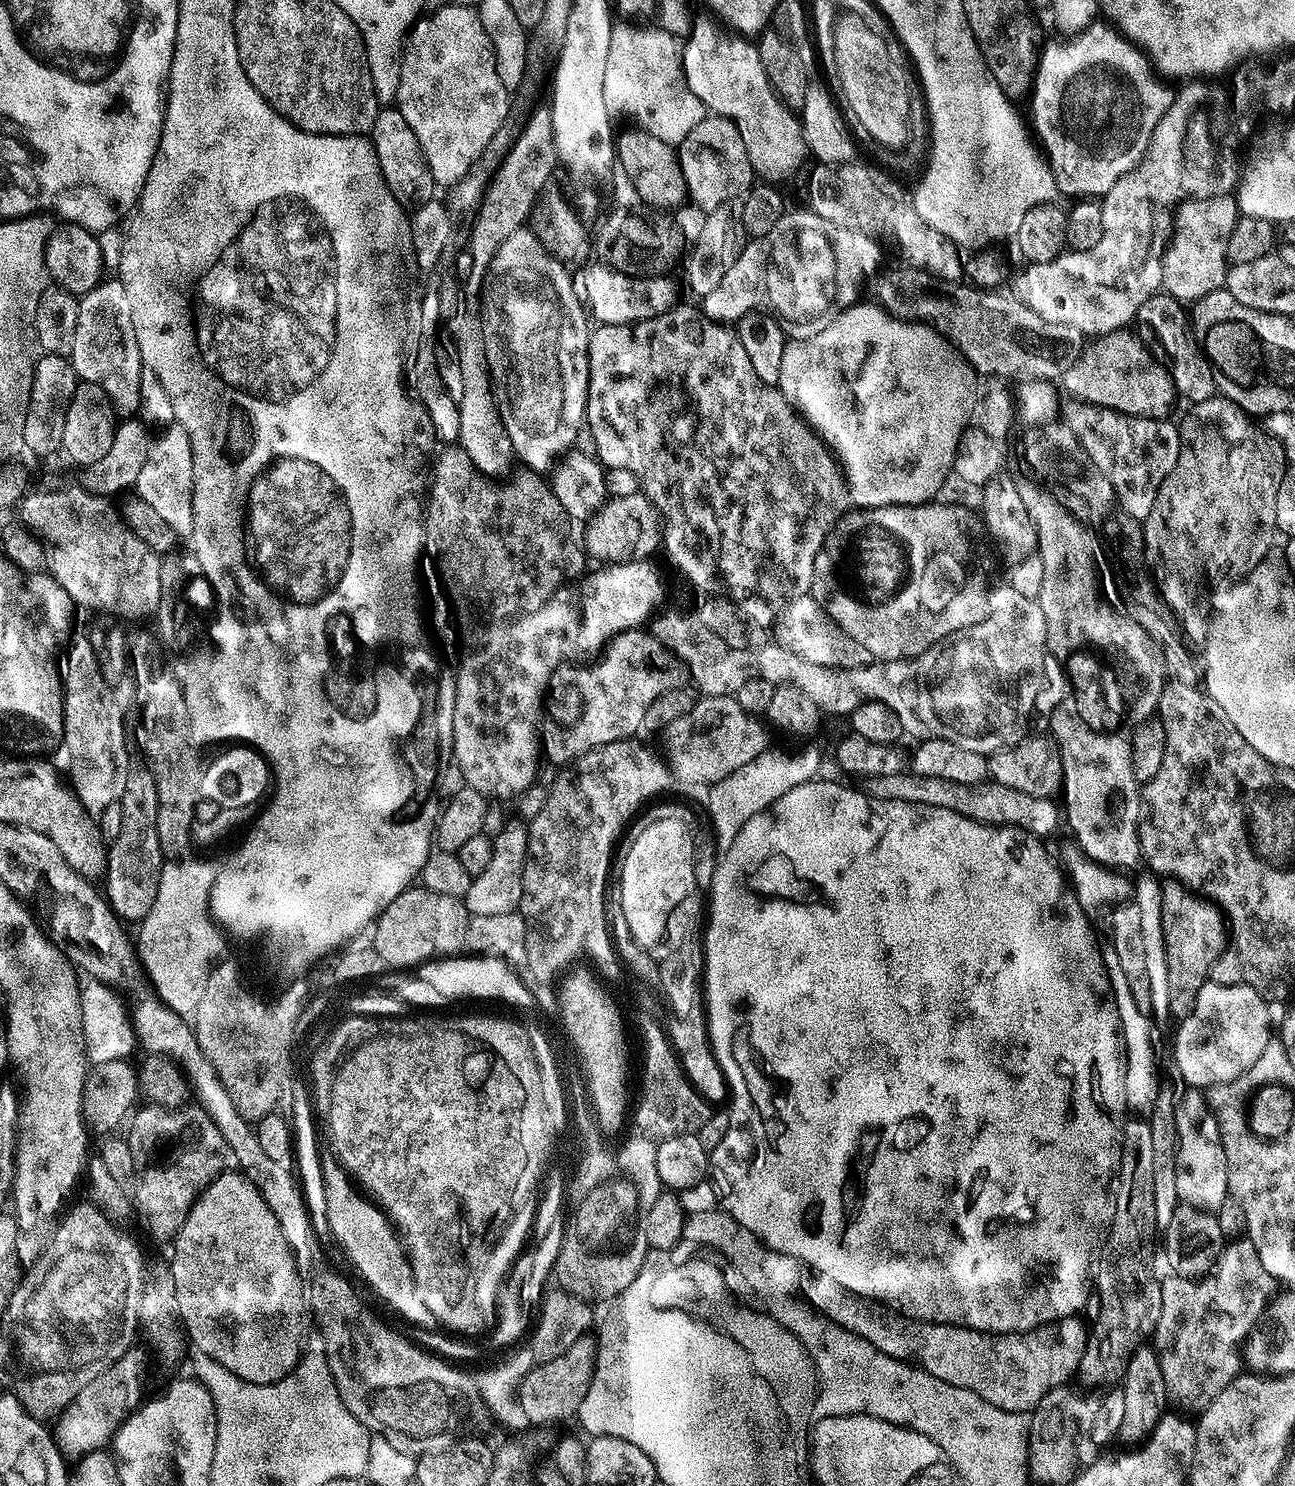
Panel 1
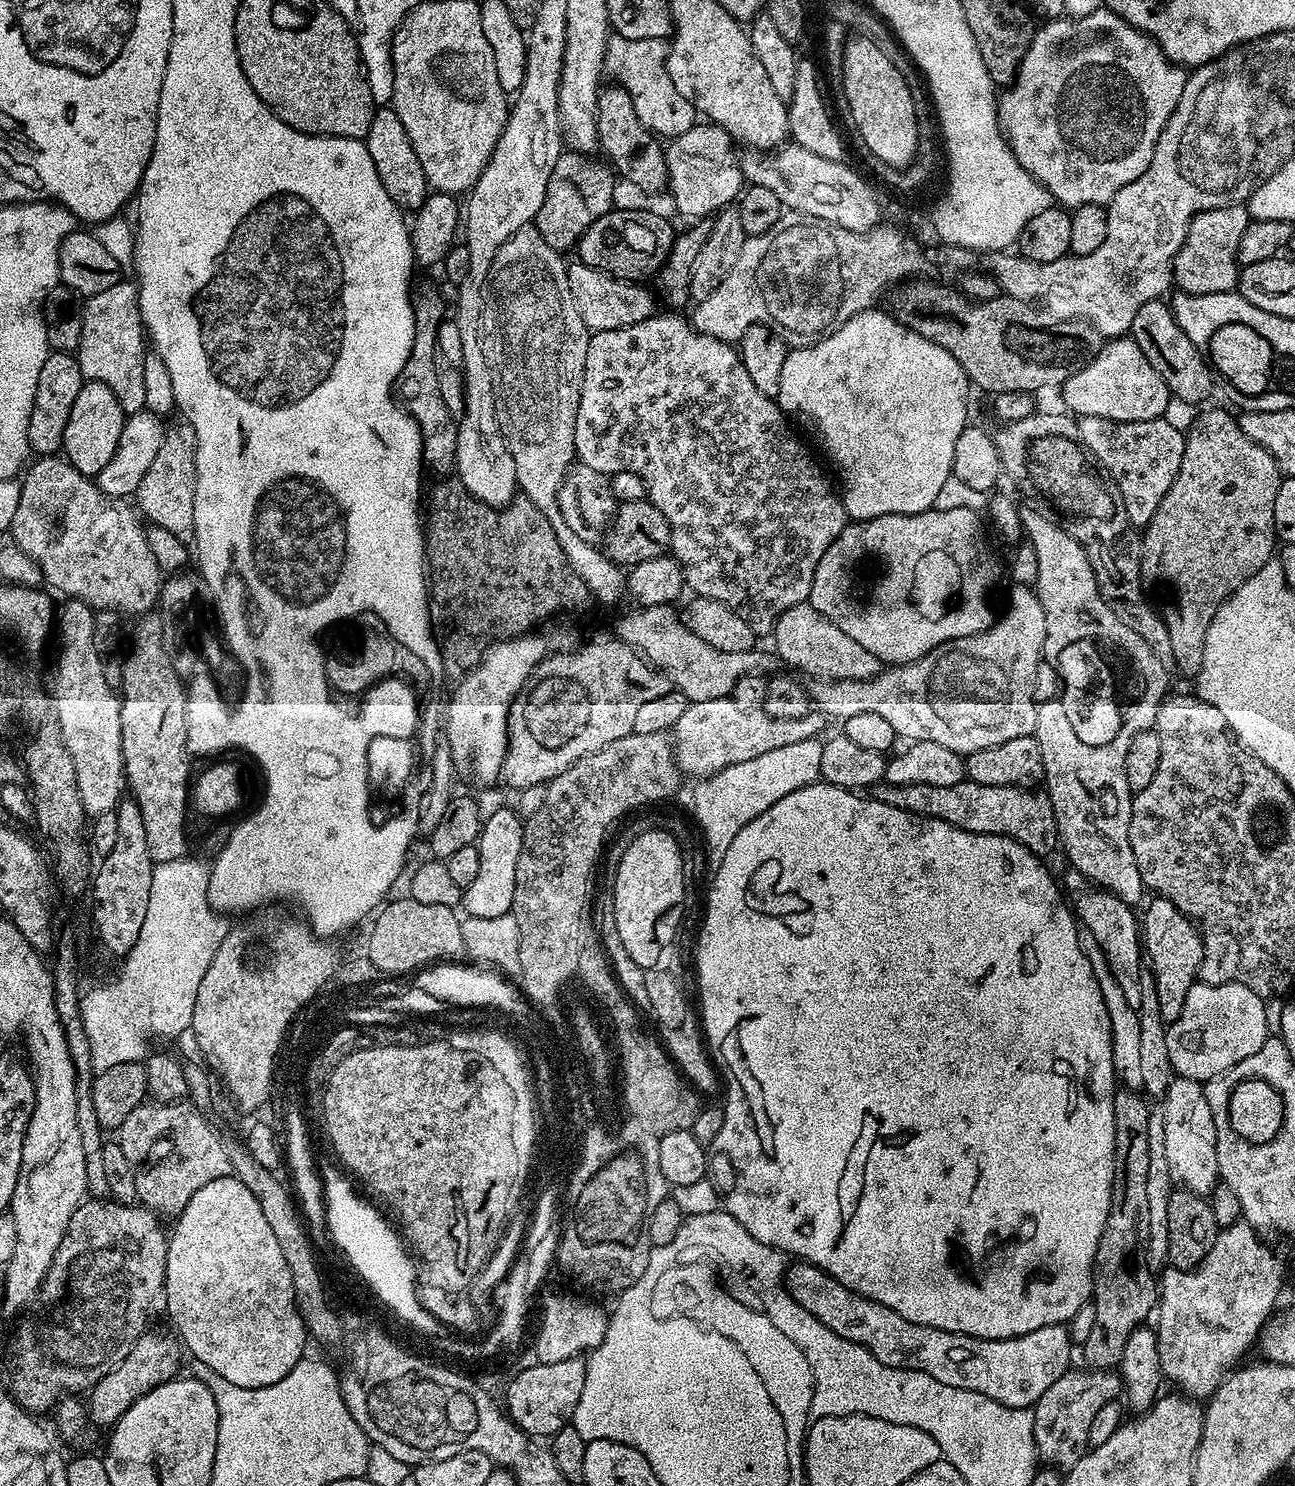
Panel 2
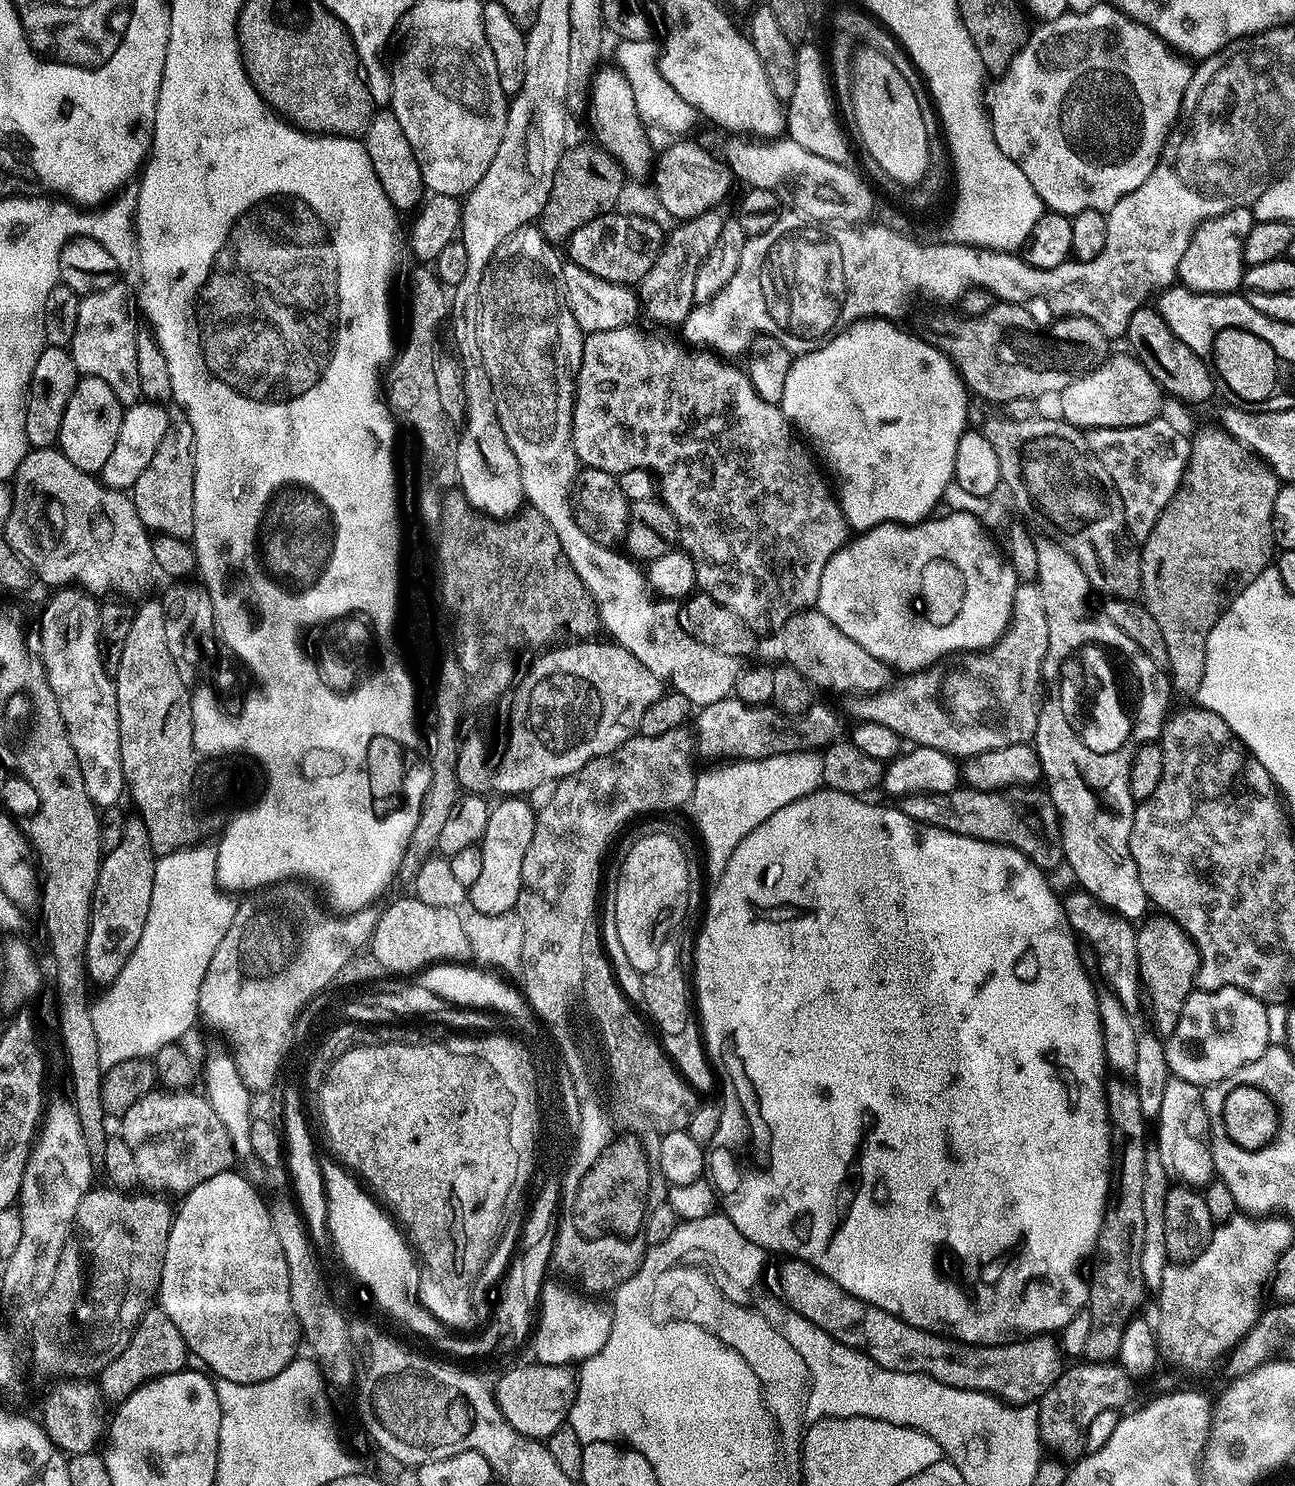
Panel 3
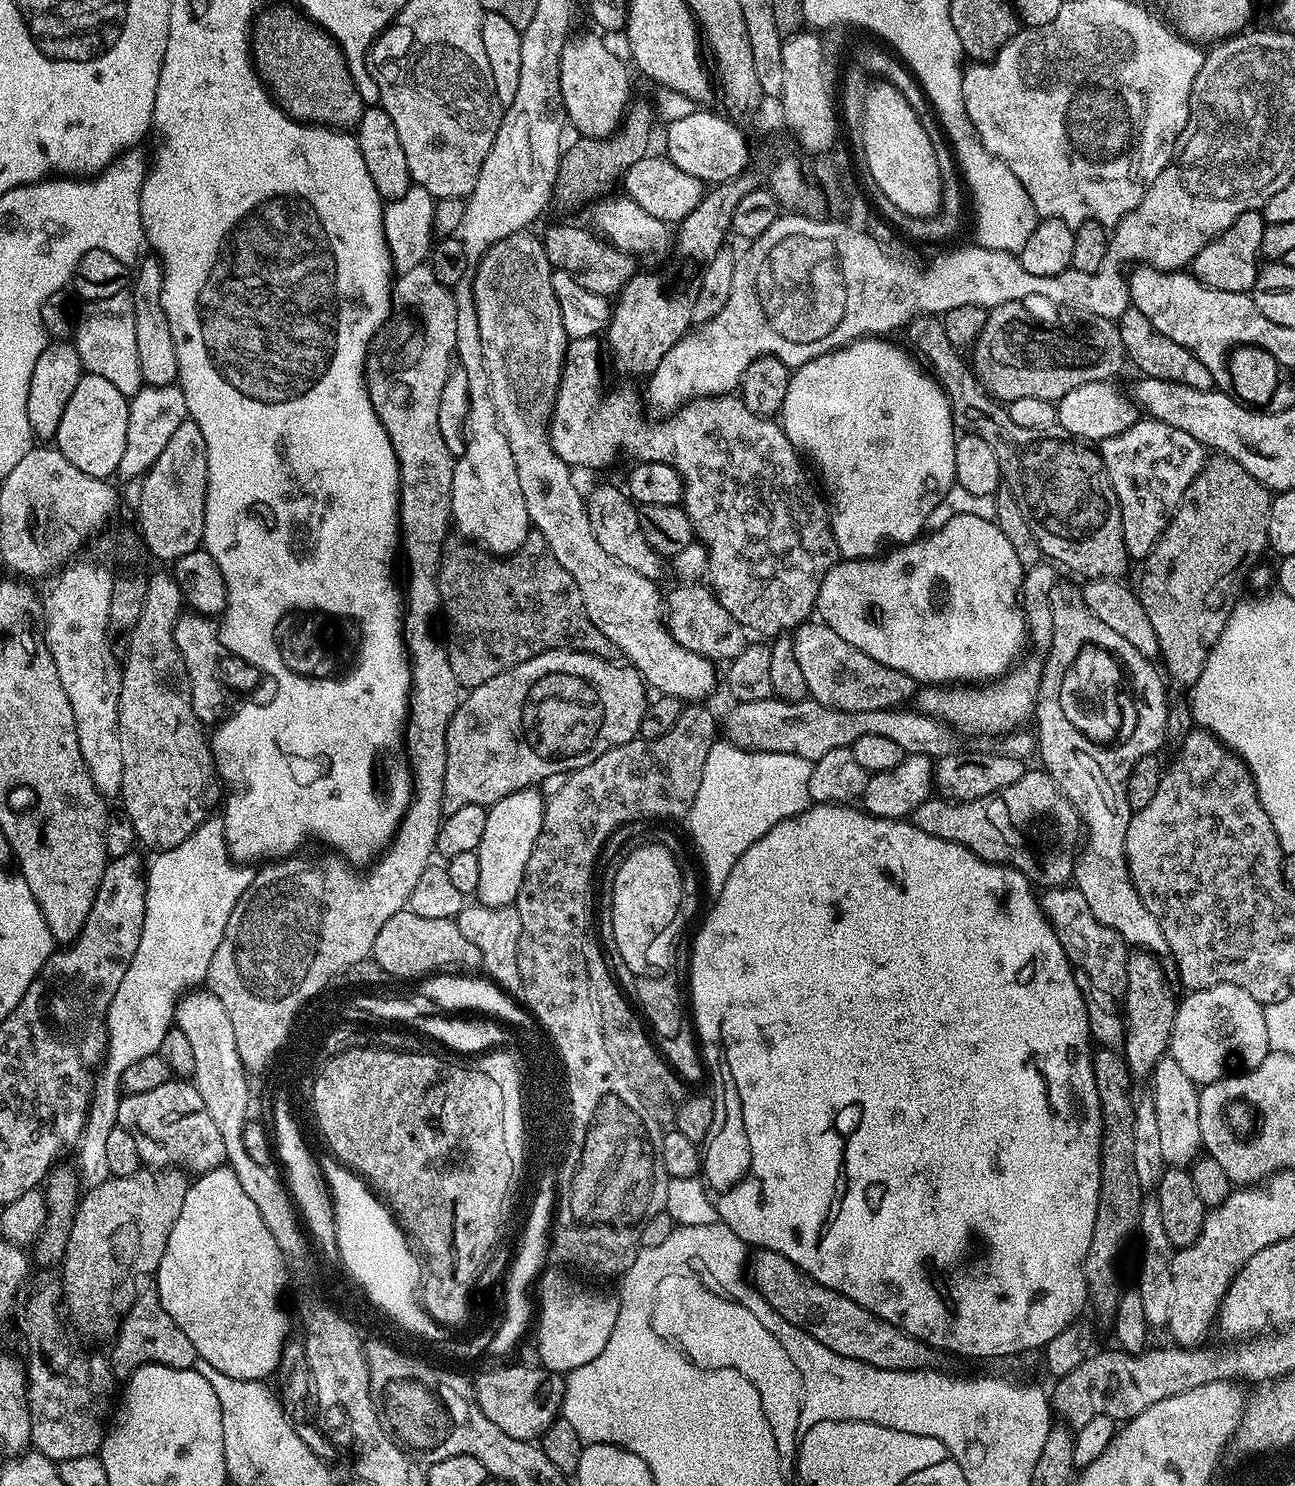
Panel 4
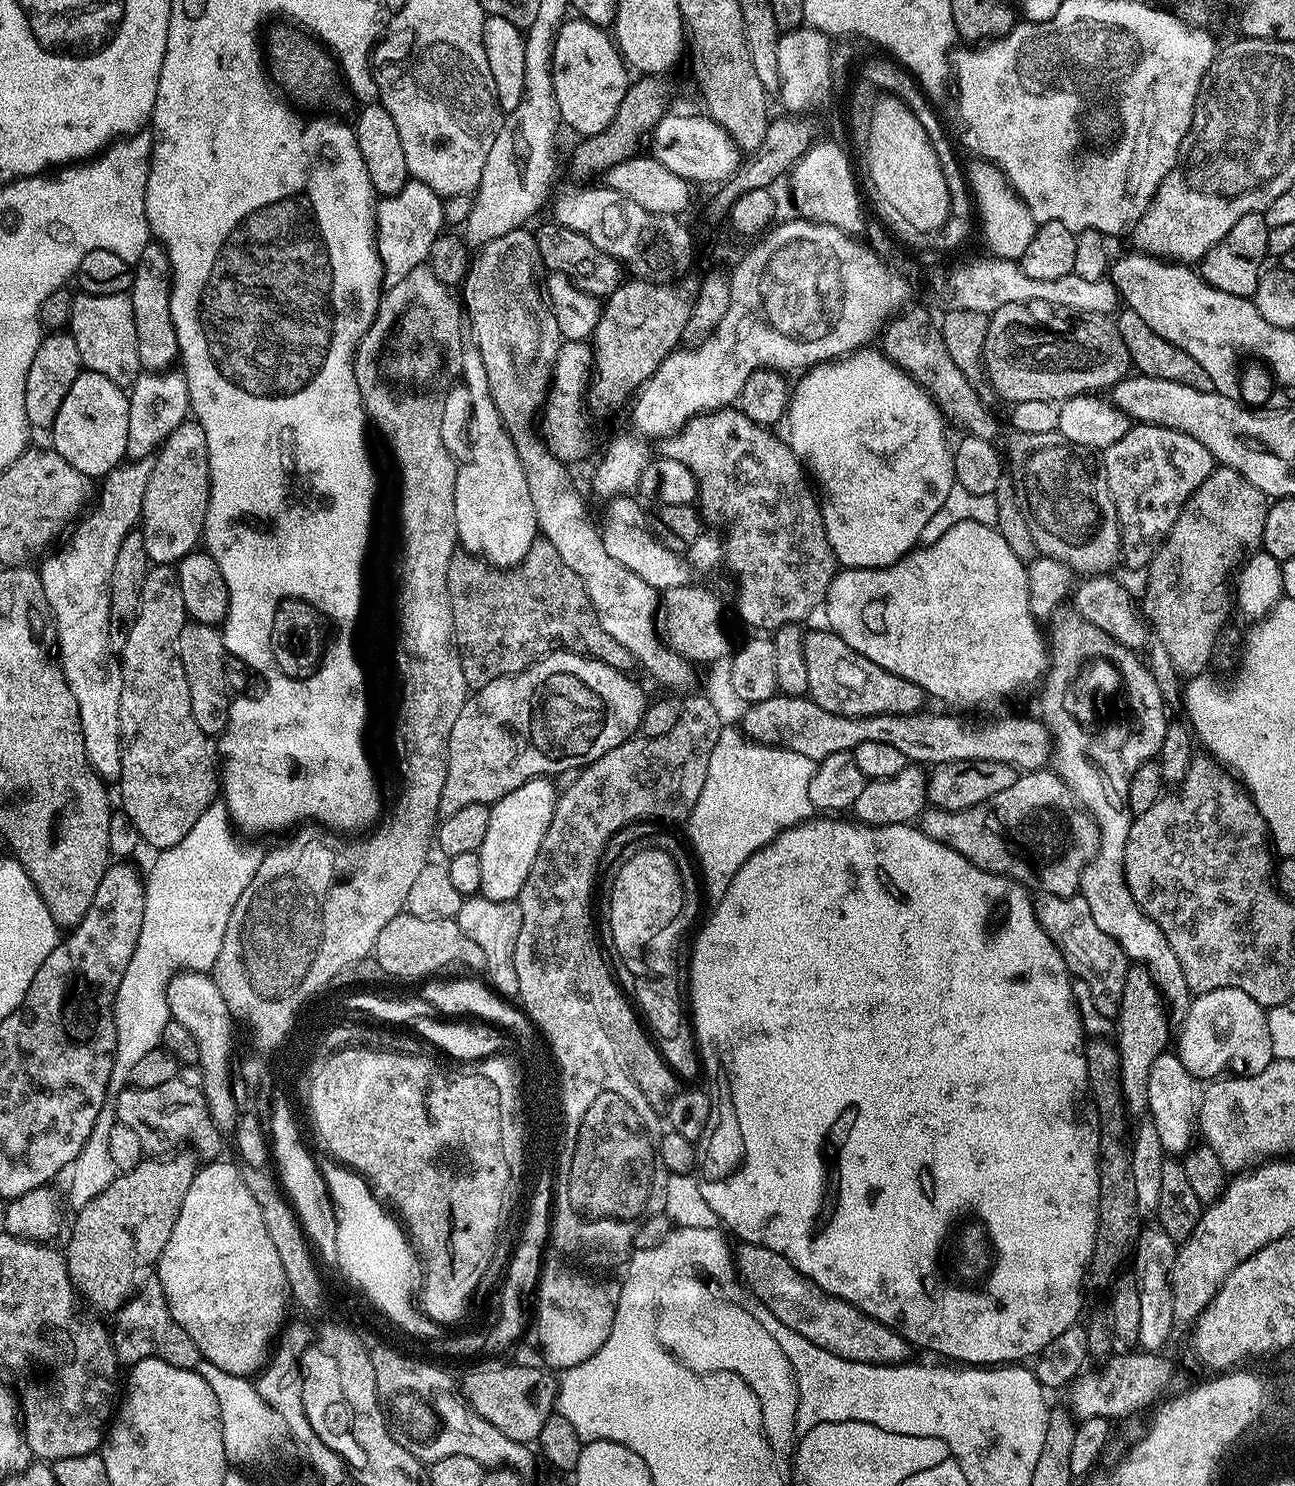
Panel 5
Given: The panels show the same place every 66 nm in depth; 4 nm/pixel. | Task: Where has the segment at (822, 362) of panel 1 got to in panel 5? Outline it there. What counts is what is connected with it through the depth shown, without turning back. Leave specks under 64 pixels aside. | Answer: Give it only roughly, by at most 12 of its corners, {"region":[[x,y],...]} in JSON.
{"region":[[865,346],[805,371],[786,443],[830,550],[885,568],[956,484],[935,399]]}

